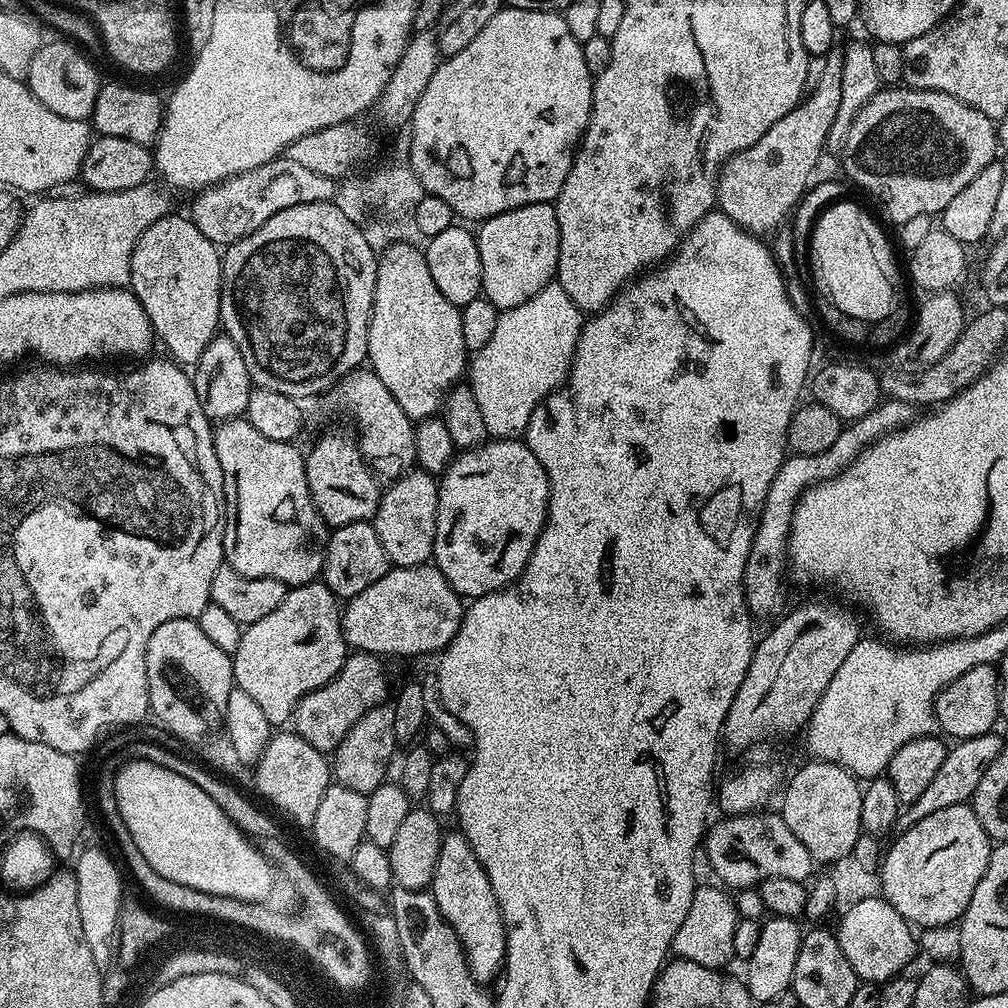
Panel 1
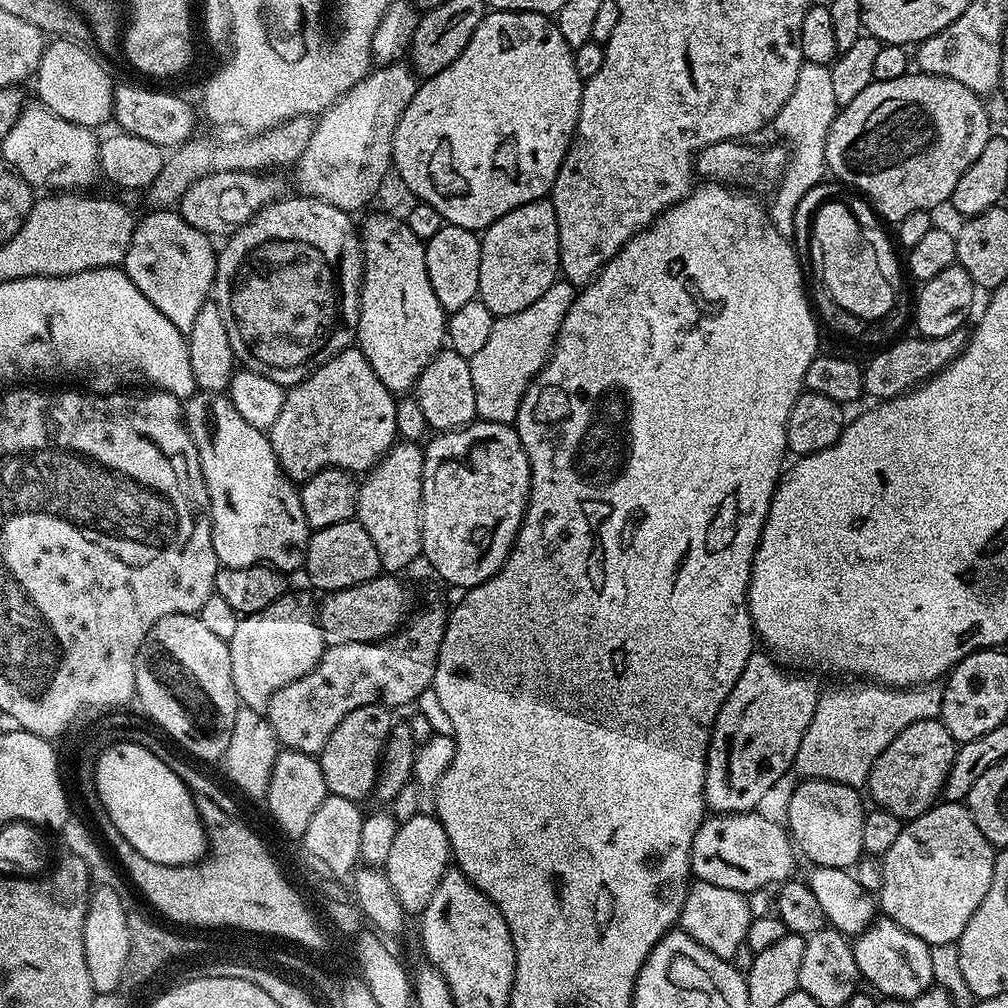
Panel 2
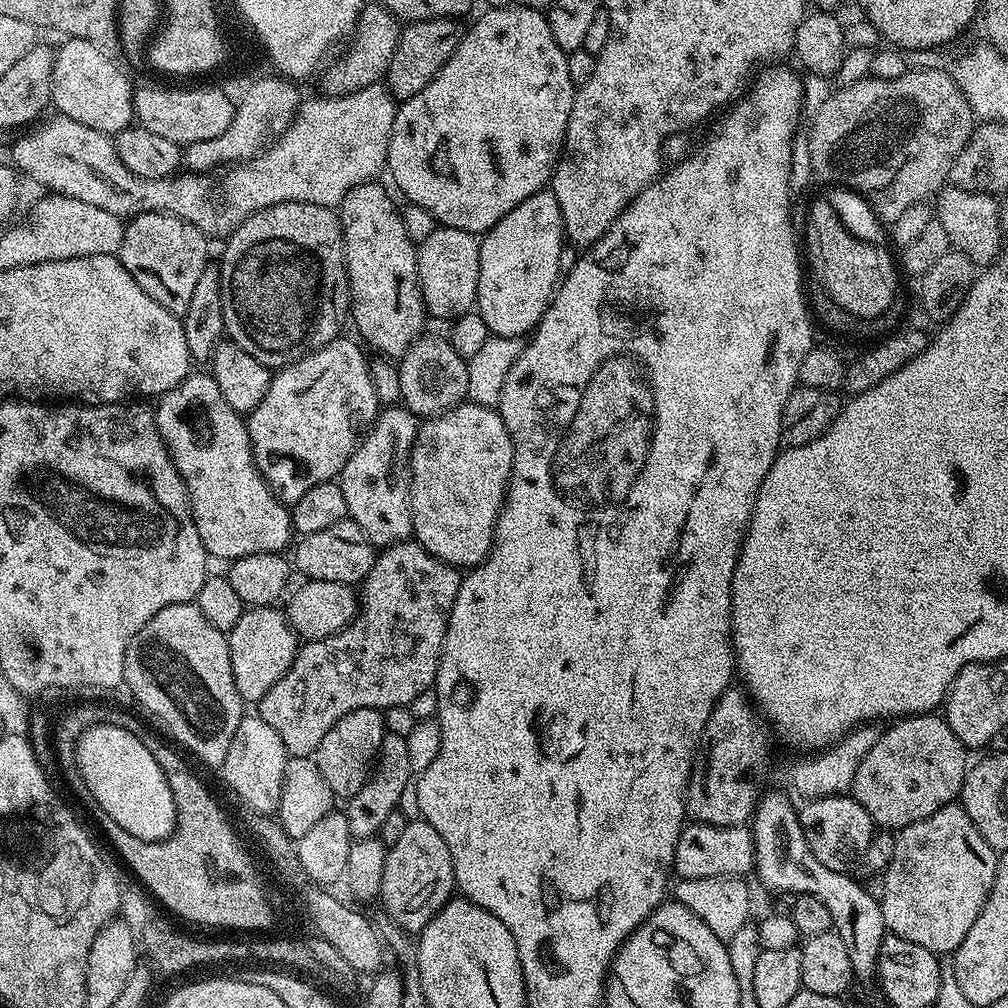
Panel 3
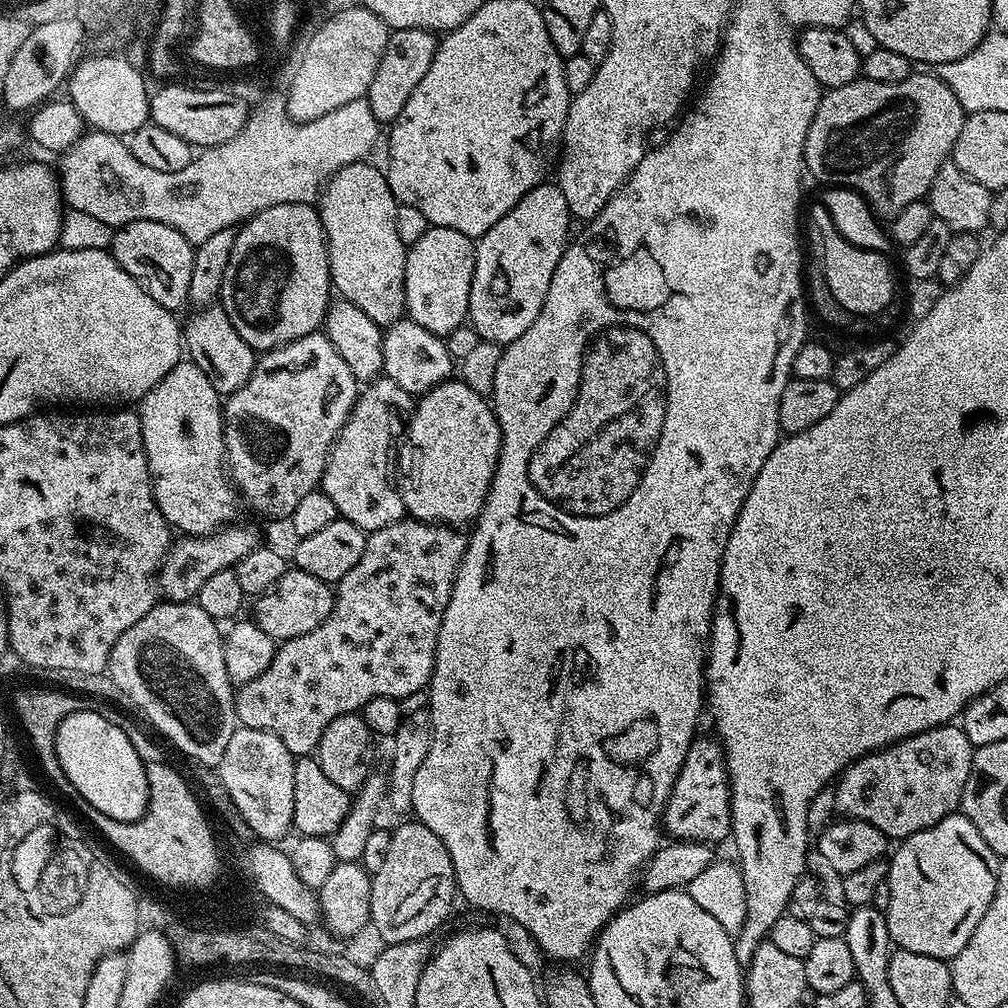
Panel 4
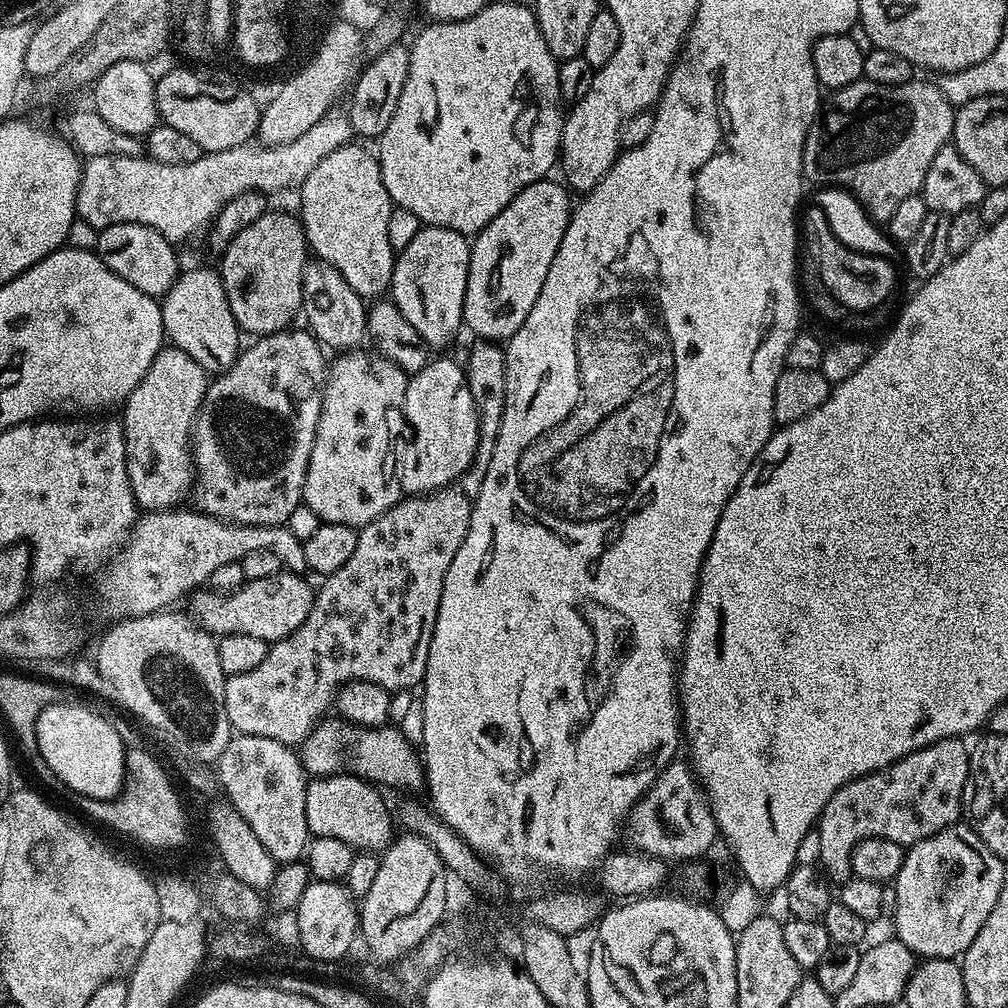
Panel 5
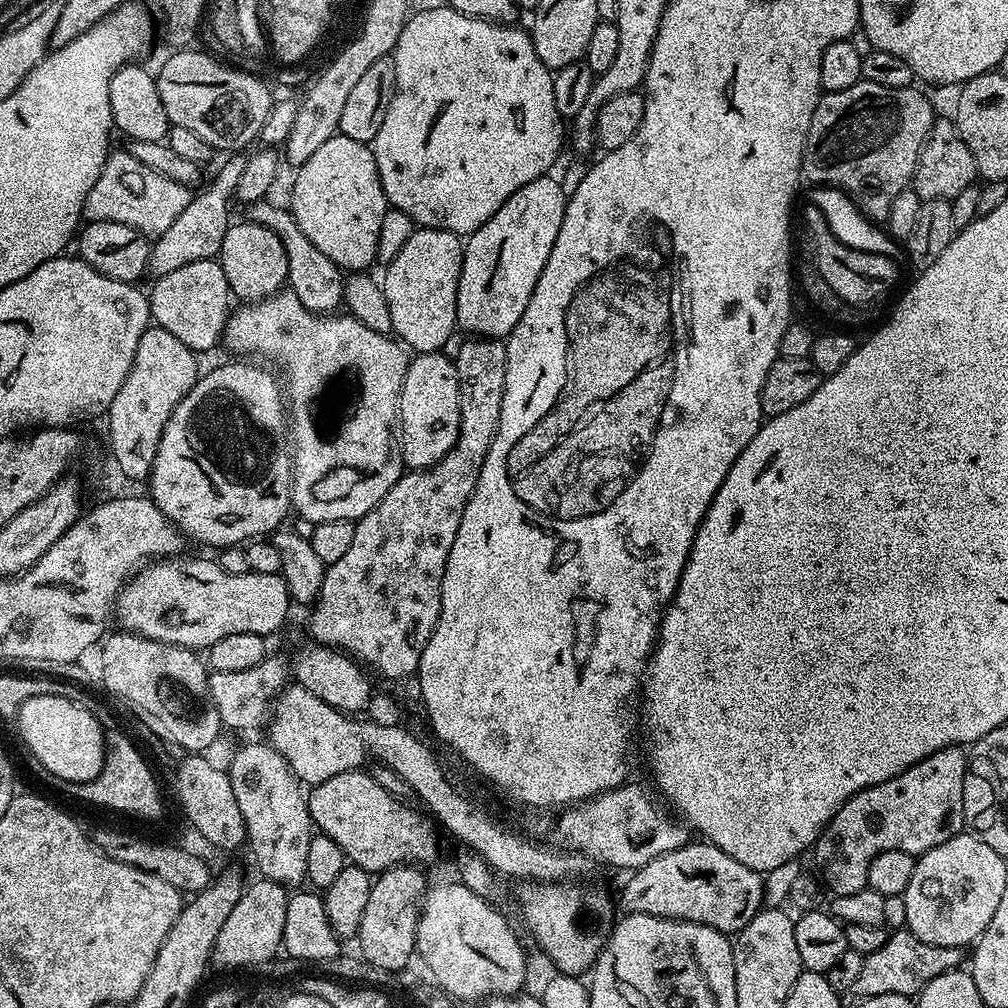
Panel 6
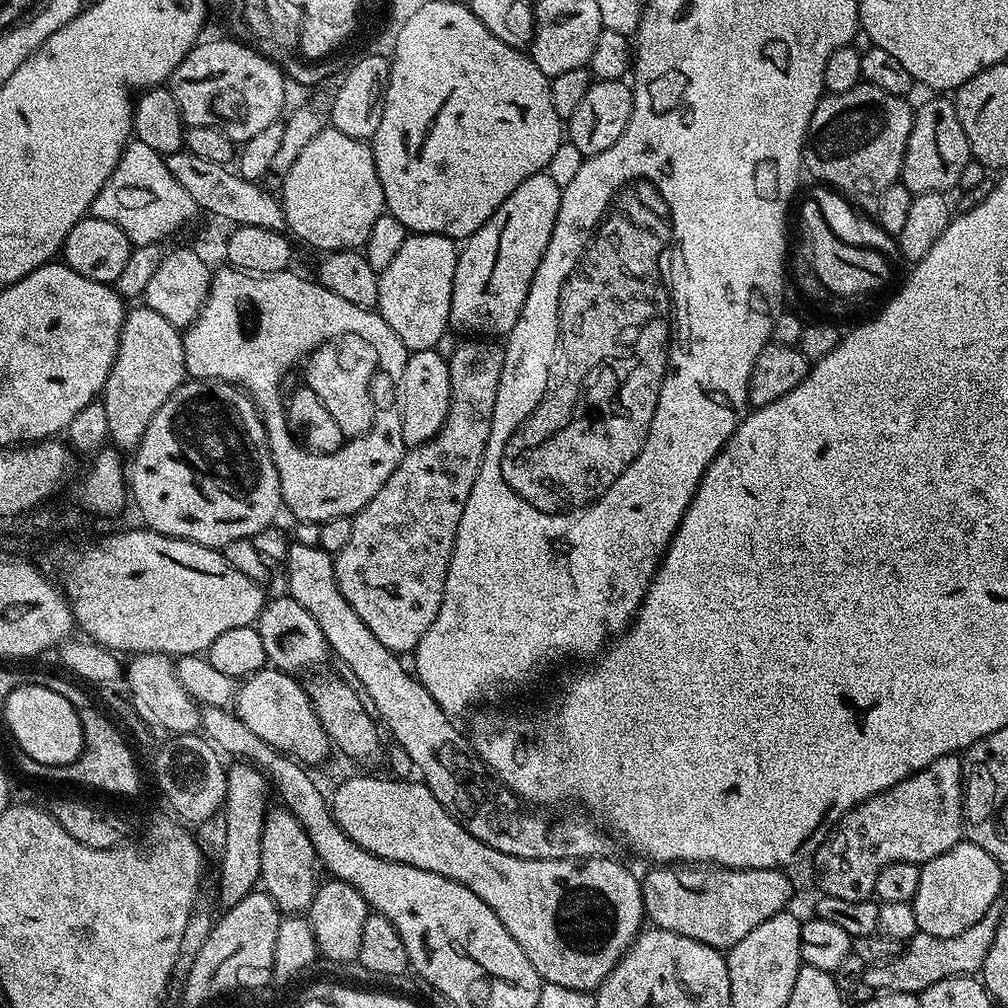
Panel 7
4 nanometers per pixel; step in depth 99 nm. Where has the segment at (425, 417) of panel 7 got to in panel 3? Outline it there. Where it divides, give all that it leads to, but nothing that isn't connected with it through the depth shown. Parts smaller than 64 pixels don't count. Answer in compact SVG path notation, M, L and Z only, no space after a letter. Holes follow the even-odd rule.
M465 402L446 410L440 416L425 419L419 425L416 433L416 445L412 448L410 457L410 472L412 468L412 480L407 481L408 501L412 511L412 536L416 543L423 546L427 552L434 554L444 564L451 564L457 570L471 570L480 564L488 556L492 549L492 539L496 533L496 520L500 516L500 509L504 506L504 496L508 493L508 479L512 477L512 463L514 462L514 450L512 439L502 422L499 411L496 408L487 408L481 404Z

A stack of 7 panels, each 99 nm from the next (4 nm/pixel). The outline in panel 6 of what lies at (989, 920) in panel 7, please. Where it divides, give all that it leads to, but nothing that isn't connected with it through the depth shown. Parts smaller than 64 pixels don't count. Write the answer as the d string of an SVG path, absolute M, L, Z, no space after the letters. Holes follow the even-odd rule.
M896 930L889 935L884 946L874 953L865 955L862 971L858 973L858 982L854 982L852 992L857 997L877 996L878 994L902 994L915 997L938 974L960 968L966 956L959 948L930 946L921 940L913 940L911 932Z

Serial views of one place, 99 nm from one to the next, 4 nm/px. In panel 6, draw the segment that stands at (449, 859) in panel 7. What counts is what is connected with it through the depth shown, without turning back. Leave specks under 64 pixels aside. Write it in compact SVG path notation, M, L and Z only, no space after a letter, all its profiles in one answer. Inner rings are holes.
M367 771L338 774L324 784L315 785L306 799L313 825L336 842L353 865L369 874L387 872L389 868L409 862L425 866L435 858L440 848L436 841L437 825L410 808L409 803L396 800L382 790L382 786L378 786L376 779ZM528 882L520 892L520 912L524 915L525 924L532 930L537 944L548 955L550 963L556 967L557 973L579 977L587 973L596 963L598 954L604 949L608 935L612 933L614 915L614 896L596 884L588 882Z

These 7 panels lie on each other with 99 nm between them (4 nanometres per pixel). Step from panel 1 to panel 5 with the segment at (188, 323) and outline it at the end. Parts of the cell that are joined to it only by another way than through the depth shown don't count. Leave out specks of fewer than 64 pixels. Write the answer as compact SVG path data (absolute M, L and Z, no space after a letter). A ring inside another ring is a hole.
M122 222L97 231L94 251L107 268L118 274L118 278L126 278L130 286L138 286L142 294L163 298L182 271L172 248L175 248L173 241L158 234L158 230L138 222Z

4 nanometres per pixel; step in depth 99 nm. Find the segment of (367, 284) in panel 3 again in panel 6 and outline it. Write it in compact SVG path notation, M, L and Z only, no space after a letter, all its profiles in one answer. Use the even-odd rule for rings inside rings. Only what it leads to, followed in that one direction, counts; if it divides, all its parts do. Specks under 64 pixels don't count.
M342 135L330 137L304 164L295 169L296 181L292 184L292 204L290 211L292 217L298 222L298 230L330 258L342 270L349 273L362 272L371 269L371 264L377 263L378 230L382 226L382 214L390 207L386 194L382 190L382 182L378 174L376 159L371 147L362 142L354 142L354 138Z

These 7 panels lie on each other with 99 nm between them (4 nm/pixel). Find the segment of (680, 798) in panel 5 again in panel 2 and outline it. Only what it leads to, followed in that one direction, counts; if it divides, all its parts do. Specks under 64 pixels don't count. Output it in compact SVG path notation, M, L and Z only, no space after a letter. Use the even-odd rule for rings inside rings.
M753 651L751 658L746 662L746 670L738 674L734 690L726 694L726 702L722 702L718 710L718 718L712 727L708 747L704 783L704 802L713 813L751 812L759 809L760 803L767 798L768 791L787 772L793 771L798 746L802 746L802 734L806 734L806 726L810 726L810 718L814 718L814 710L822 695L822 687L820 688L819 682L812 677L815 675L785 670L779 663L776 663L777 665L772 663L776 662L767 651Z

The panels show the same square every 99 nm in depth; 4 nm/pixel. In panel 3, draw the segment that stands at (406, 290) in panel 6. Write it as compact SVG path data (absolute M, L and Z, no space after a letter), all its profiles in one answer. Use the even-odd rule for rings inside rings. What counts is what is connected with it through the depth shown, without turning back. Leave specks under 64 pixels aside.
M438 226L426 242L416 250L416 269L420 279L420 293L429 317L437 316L443 322L473 311L478 290L478 258L480 240L466 230Z

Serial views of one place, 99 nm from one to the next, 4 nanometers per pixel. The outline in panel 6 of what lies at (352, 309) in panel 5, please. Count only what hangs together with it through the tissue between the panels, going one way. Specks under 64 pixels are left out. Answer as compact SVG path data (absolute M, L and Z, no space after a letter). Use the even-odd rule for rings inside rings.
M265 198L257 204L247 205L247 219L253 224L261 224L274 234L278 234L278 242L282 242L282 250L286 250L286 262L288 263L287 287L306 306L306 310L319 312L321 314L332 314L337 311L344 303L344 282L345 273L302 230L298 230L298 222L292 217L291 211L287 207L279 208L276 204L271 204L271 199Z

